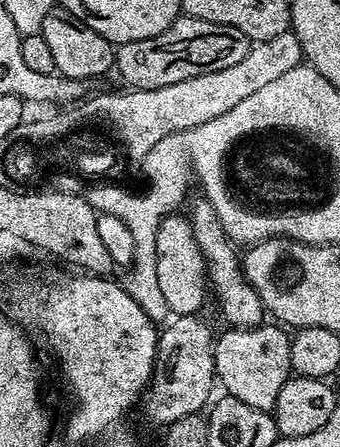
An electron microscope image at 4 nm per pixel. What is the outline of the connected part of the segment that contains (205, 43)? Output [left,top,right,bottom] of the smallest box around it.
[113,16,252,90]

